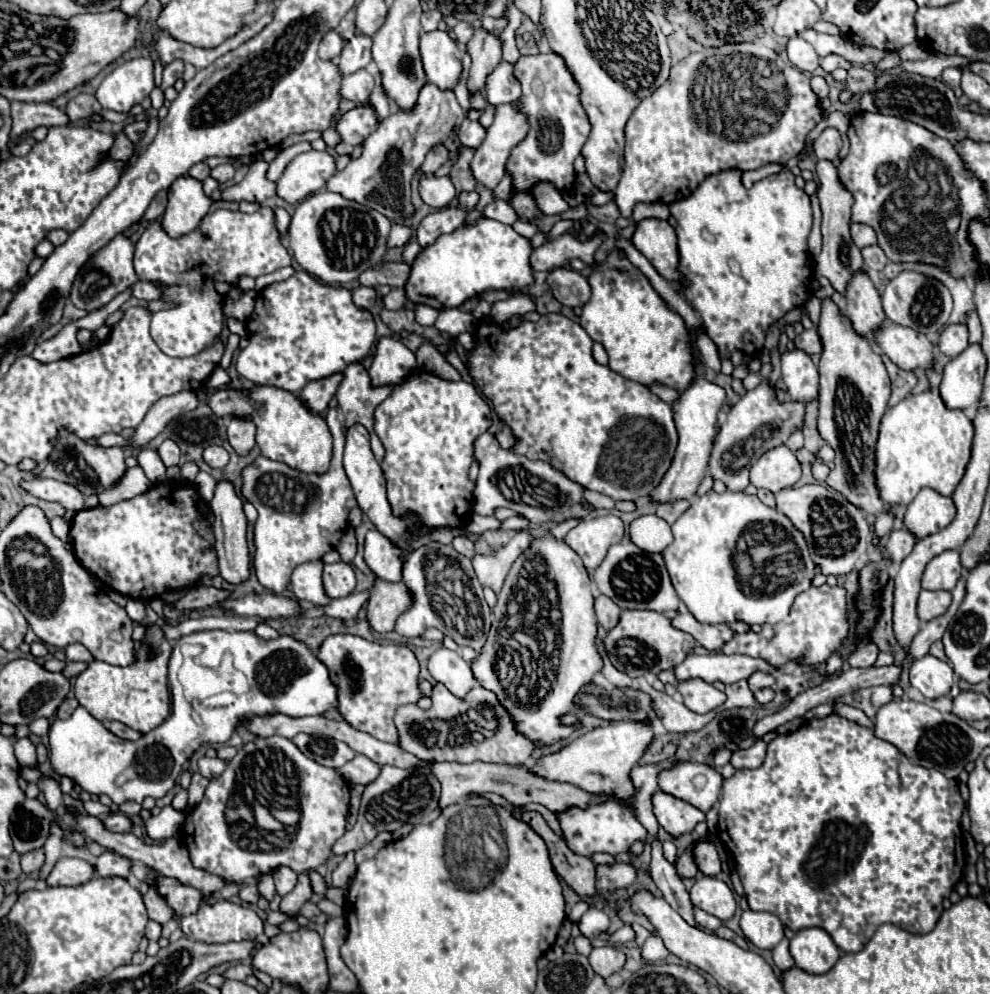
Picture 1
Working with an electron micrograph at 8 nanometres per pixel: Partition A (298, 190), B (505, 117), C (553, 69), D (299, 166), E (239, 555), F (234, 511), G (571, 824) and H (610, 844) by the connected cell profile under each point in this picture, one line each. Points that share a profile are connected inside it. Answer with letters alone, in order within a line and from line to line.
A D
B
C
E F
G H

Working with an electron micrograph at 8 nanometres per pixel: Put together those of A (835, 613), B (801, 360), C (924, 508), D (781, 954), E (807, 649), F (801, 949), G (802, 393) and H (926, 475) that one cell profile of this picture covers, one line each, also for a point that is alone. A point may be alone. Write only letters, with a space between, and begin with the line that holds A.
A E
B G
C
D
F
H

